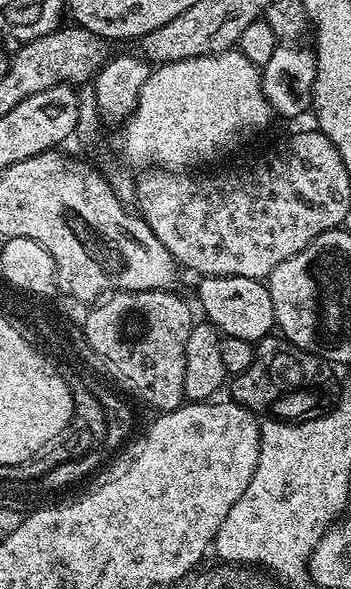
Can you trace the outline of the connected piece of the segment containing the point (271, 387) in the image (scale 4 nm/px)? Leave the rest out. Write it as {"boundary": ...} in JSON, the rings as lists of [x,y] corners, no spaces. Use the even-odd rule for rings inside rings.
{"boundary":[[[270,333],[258,339],[253,349],[253,360],[243,373],[232,376],[227,391],[230,391],[232,402],[246,407],[248,411],[262,413],[269,411],[276,403],[281,403],[285,395],[292,391],[313,391],[316,387],[325,387],[333,375],[334,368],[326,359],[320,359],[315,353],[299,349],[287,338],[277,333]]]}

